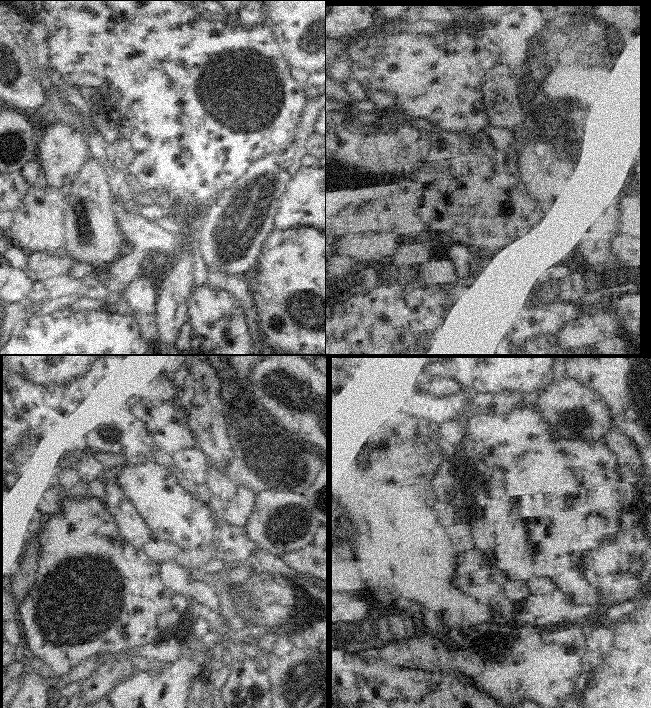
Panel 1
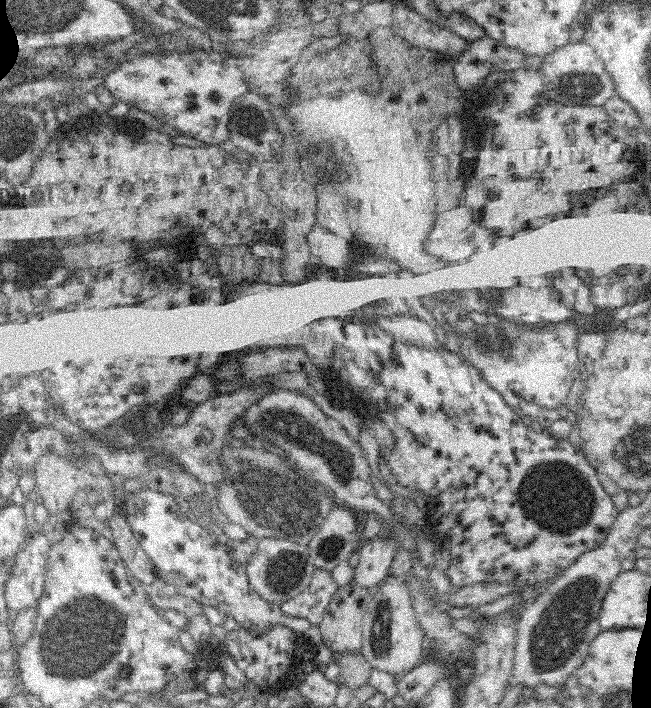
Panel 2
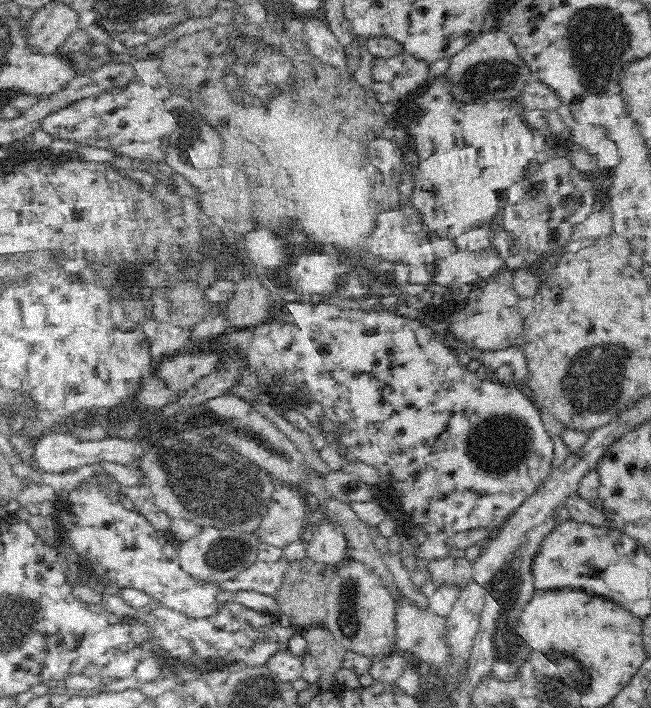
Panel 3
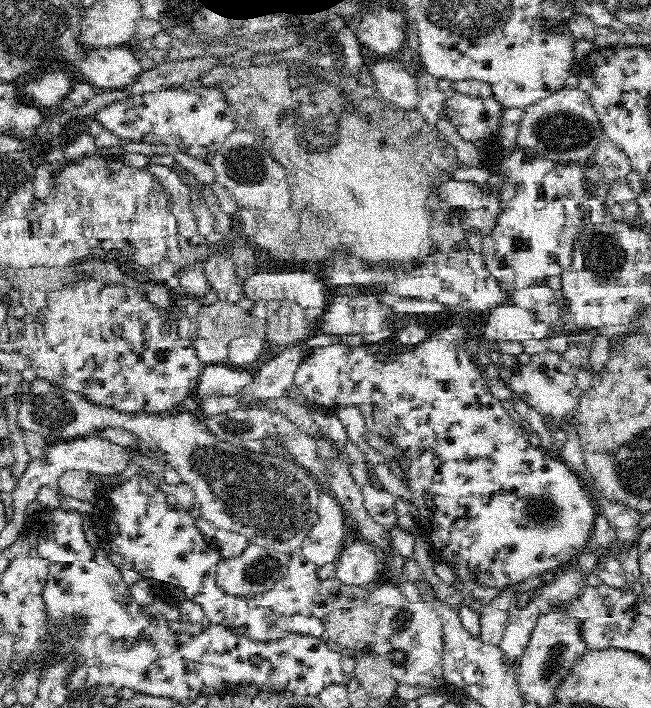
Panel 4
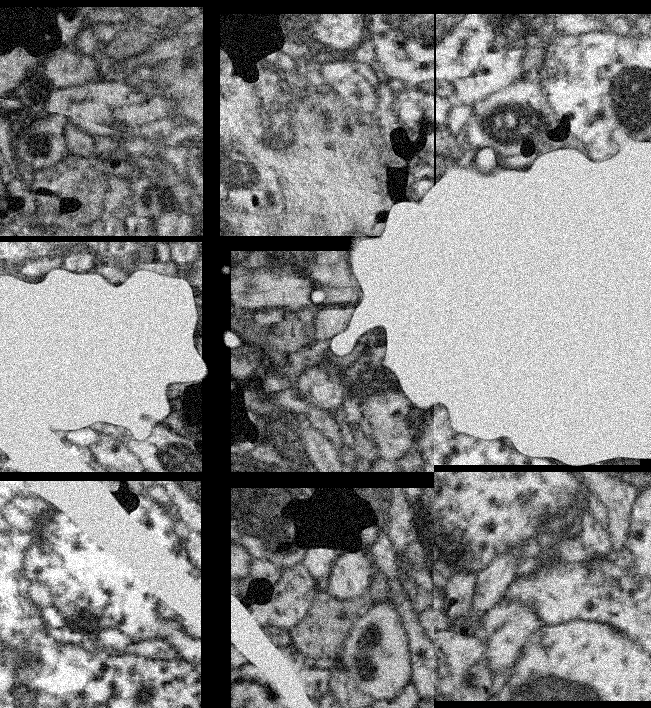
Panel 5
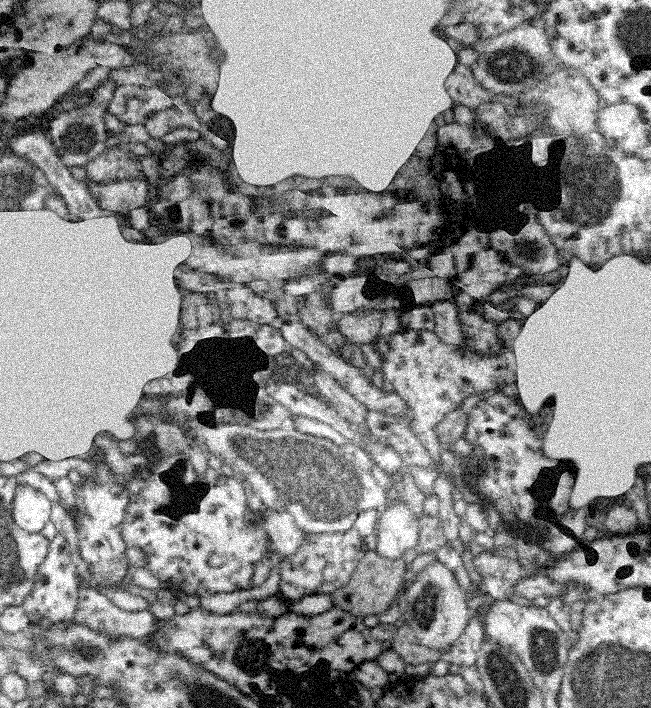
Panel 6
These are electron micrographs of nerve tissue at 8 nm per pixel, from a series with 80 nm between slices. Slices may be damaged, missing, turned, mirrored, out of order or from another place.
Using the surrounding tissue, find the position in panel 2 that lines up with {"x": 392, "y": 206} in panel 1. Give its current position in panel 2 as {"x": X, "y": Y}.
{"x": 137, "y": 215}

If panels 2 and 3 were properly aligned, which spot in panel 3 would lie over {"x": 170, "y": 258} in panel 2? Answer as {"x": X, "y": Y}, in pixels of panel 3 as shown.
{"x": 111, "y": 294}

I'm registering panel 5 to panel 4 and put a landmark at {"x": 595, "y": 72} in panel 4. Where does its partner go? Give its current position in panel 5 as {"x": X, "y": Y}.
{"x": 557, "y": 63}

